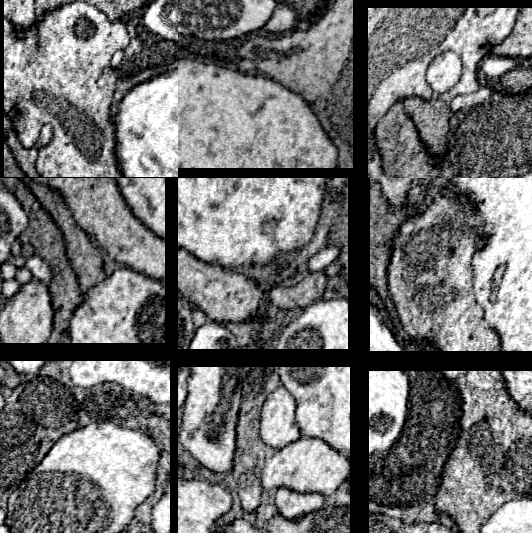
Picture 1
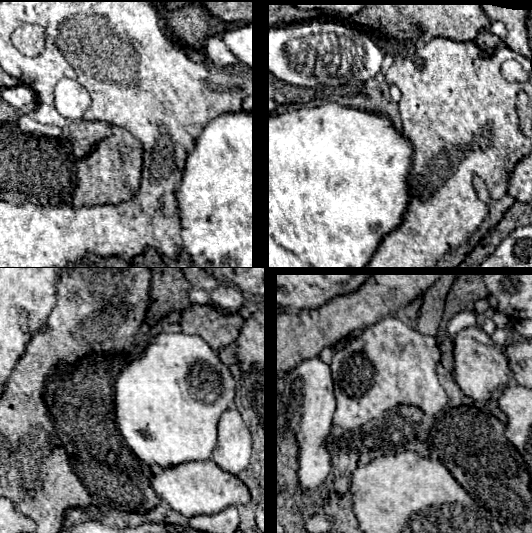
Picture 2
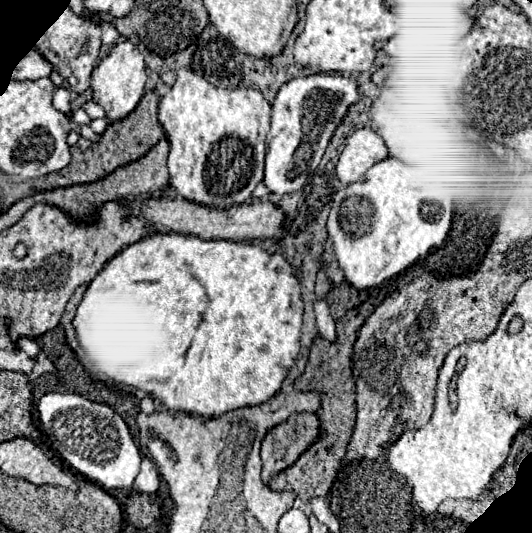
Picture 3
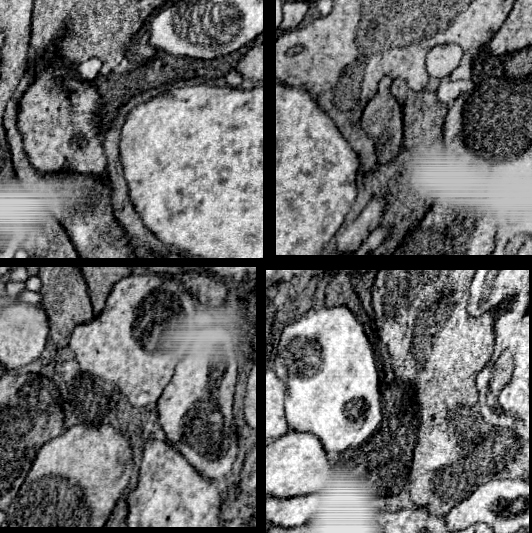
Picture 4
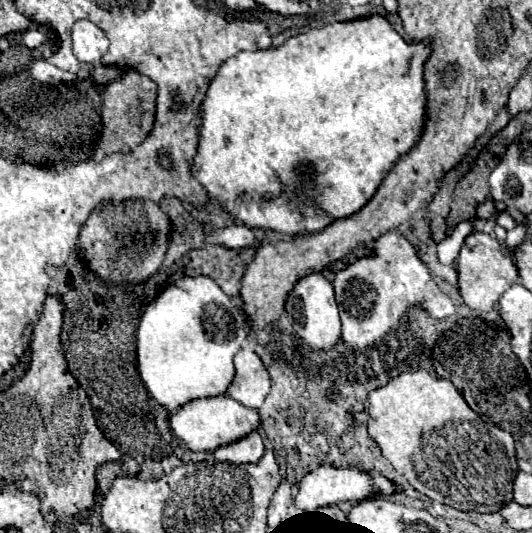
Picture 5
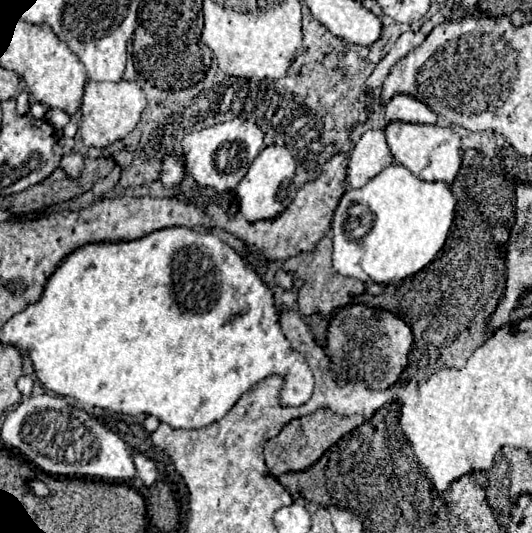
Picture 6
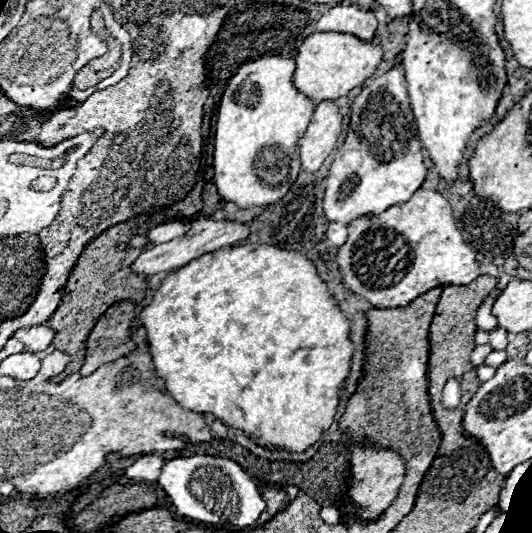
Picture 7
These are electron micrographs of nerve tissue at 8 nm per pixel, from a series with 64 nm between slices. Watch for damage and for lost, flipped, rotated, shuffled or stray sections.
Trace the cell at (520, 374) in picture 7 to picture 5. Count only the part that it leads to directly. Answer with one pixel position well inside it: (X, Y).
(528, 181)

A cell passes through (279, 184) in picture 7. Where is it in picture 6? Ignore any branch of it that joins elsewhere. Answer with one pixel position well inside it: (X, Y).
(384, 231)

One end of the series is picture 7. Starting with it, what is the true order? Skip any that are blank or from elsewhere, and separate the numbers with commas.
7, 4, 3, 1, 2, 5, 6

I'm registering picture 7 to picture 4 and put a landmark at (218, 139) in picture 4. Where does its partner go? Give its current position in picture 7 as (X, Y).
(250, 390)

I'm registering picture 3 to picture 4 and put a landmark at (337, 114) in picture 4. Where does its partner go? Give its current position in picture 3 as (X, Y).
(241, 418)

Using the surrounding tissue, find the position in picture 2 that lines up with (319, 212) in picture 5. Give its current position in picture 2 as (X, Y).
(320, 289)

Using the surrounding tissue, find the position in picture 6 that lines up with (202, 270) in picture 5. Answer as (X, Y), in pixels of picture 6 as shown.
(336, 273)

